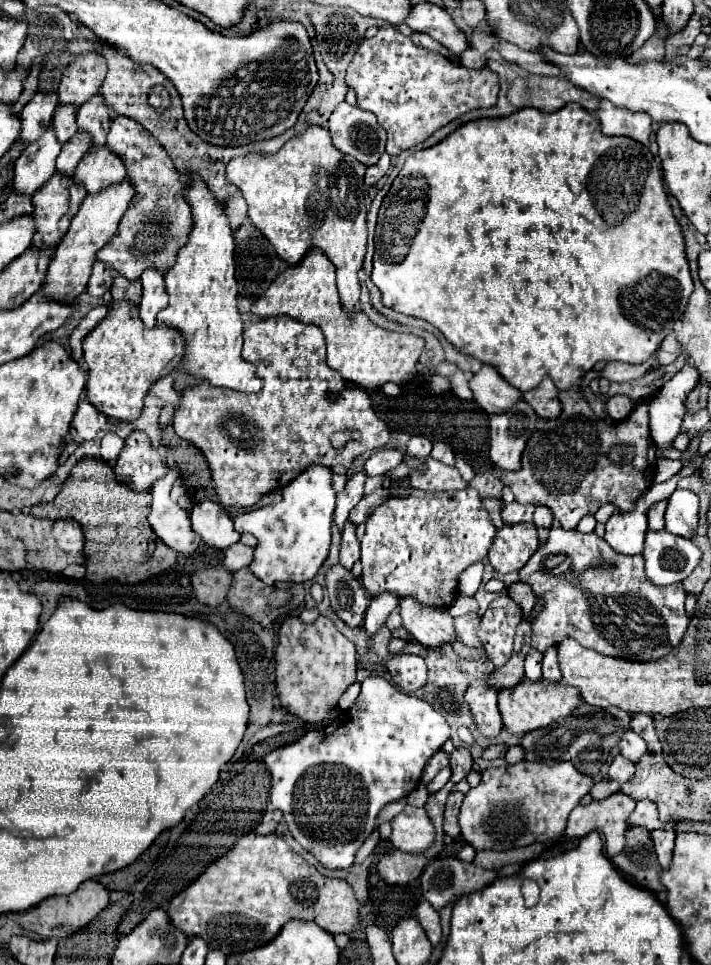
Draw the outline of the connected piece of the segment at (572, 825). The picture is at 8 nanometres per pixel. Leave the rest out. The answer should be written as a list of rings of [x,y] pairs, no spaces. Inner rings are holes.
[[[616,792],[604,800],[596,800],[588,806],[576,806],[570,812],[566,834],[570,838],[582,838],[592,830],[598,830],[606,842],[606,854],[612,858],[624,848],[624,834],[628,830],[628,816],[636,802],[630,796]]]

